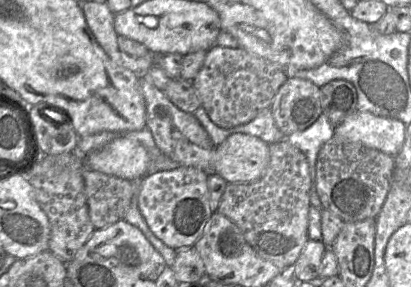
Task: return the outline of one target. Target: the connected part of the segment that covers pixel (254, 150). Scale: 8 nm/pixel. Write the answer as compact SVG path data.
M234 133L216 146L213 172L227 183L250 183L263 176L269 160L269 144L255 136Z

